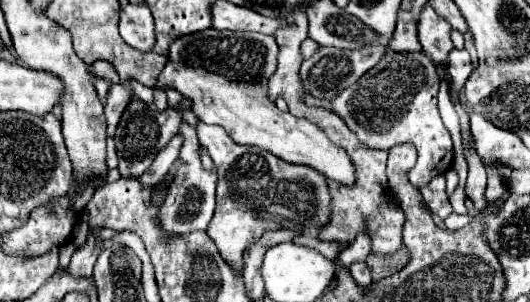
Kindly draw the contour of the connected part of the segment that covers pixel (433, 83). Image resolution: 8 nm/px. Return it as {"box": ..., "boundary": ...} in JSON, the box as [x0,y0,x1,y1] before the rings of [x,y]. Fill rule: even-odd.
{"box":[331,51,453,187],"boundary":[[[389,51],[377,67],[369,69],[355,85],[341,91],[331,103],[333,111],[347,123],[351,131],[357,133],[359,141],[373,149],[391,149],[393,145],[413,143],[417,147],[417,163],[411,169],[411,183],[417,187],[427,185],[433,175],[447,171],[453,165],[453,143],[451,135],[445,129],[439,109],[439,75],[421,51],[413,53],[395,53]]]}

